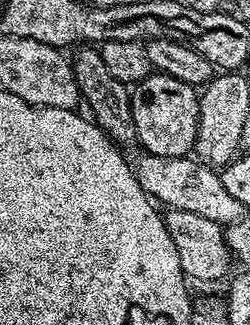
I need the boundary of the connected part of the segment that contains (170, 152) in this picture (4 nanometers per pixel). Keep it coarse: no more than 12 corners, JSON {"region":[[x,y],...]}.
{"region":[[163,73],[133,86],[147,154],[183,158],[198,135],[193,86]]}

